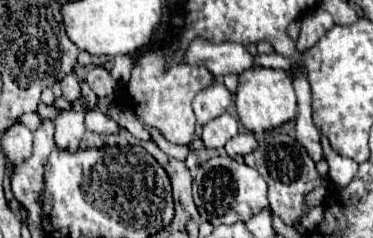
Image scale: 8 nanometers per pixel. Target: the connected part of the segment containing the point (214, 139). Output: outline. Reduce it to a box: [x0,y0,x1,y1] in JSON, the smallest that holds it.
[202,113,238,149]

